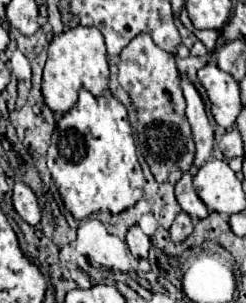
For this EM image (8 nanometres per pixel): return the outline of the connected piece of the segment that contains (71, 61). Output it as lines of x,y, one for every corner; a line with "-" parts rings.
71,27
57,35
49,45
49,57
43,69
43,85
41,93
45,105
57,113
65,115
77,103
77,95
81,89
91,91
93,95
101,95
109,83
109,63
105,53
105,43
101,31
95,27

